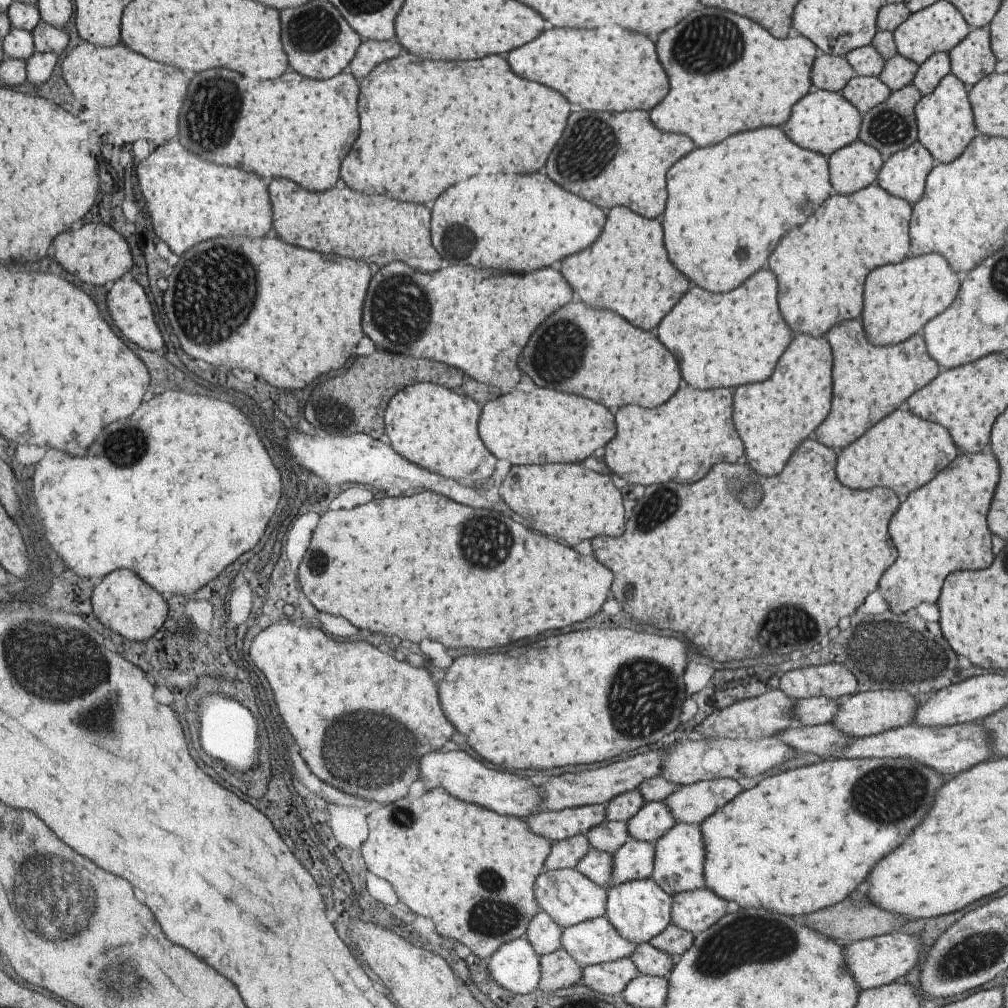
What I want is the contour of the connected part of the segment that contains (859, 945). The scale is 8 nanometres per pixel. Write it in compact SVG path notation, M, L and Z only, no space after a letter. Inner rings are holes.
M895 931L880 937L859 939L844 947L846 963L854 981L862 991L876 989L906 977L918 964L922 944L921 938L912 931L907 934Z

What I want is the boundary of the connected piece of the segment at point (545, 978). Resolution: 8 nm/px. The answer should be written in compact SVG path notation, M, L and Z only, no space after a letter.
M561 947L557 952L541 956L541 983L538 988L550 992L581 984L582 974L583 967Z

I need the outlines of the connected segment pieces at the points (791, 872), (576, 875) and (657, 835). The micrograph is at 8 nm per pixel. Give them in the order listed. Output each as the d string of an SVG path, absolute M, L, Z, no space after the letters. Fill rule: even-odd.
M841 758L814 763L808 766L801 766L768 776L760 784L754 786L752 790L743 790L732 802L728 802L722 809L712 814L702 825L701 832L704 833L705 848L708 852L708 859L705 861L705 887L711 889L718 897L727 902L737 902L741 909L764 908L776 913L792 916L806 916L808 914L826 909L845 900L858 886L867 881L870 872L883 860L890 852L893 852L910 832L926 818L928 810L932 808L934 796L938 793L938 788L944 785L943 775L936 770L922 766L916 760L910 758L872 758L872 760L861 758Z
M559 869L542 872L536 883L537 902L560 927L570 927L596 917L605 917L609 894L577 869Z
M663 802L647 803L627 821L629 836L654 843L665 836L678 822Z

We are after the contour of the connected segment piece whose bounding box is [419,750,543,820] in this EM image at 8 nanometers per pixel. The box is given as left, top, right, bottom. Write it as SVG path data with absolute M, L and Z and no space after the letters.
M464 750L449 752L434 751L425 755L421 760L420 791L445 788L450 796L474 805L495 811L501 815L526 818L540 812L543 804L543 790L527 780L528 776L520 778L510 771L496 770L496 767L486 766L480 760L472 758Z

